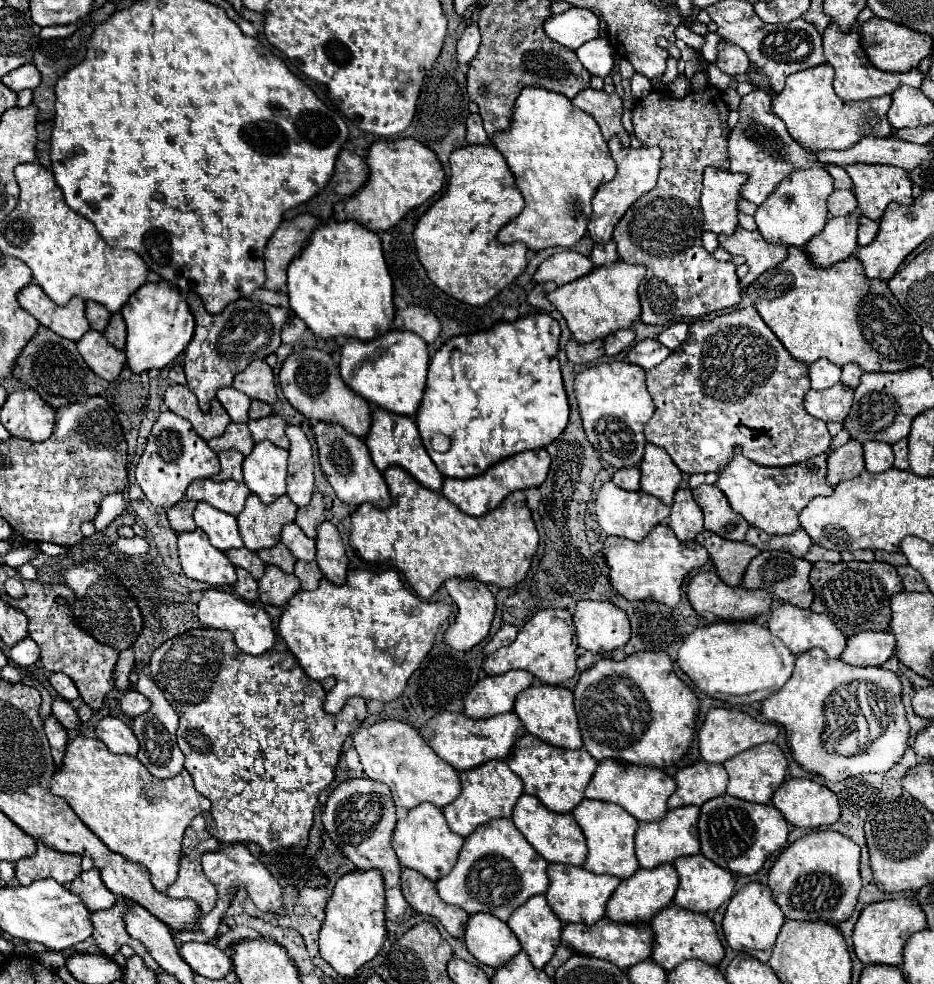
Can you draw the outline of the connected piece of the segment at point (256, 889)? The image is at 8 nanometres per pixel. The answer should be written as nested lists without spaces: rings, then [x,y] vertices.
[[[244,844],[229,845],[221,847],[219,851],[209,851],[203,855],[203,871],[205,875],[211,879],[211,883],[215,885],[217,893],[219,893],[219,901],[215,905],[213,911],[205,913],[199,921],[199,927],[201,931],[181,931],[175,935],[175,939],[179,943],[185,943],[185,941],[209,941],[209,939],[215,939],[217,935],[217,929],[219,929],[219,923],[221,923],[221,917],[223,913],[229,909],[229,891],[231,889],[245,889],[247,895],[251,897],[251,901],[261,909],[261,911],[273,911],[273,913],[279,913],[279,915],[285,915],[283,911],[283,903],[281,903],[281,887],[279,883],[273,879],[273,875],[267,871],[267,867],[249,853],[249,849]]]

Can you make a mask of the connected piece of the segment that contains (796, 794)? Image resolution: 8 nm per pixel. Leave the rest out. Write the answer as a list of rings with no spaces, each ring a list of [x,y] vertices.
[[[791,777],[773,795],[773,805],[793,827],[831,825],[841,817],[837,795],[811,779]]]

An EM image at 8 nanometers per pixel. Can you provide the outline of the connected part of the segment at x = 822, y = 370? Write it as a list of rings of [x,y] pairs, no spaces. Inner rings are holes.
[[[819,359],[809,365],[809,377],[811,377],[811,389],[829,389],[835,383],[839,383],[841,367],[829,363],[827,359]]]

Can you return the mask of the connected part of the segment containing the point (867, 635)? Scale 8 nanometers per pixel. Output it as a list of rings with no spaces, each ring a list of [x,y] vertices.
[[[863,631],[847,639],[841,659],[849,665],[881,667],[895,653],[895,637],[891,631]]]

